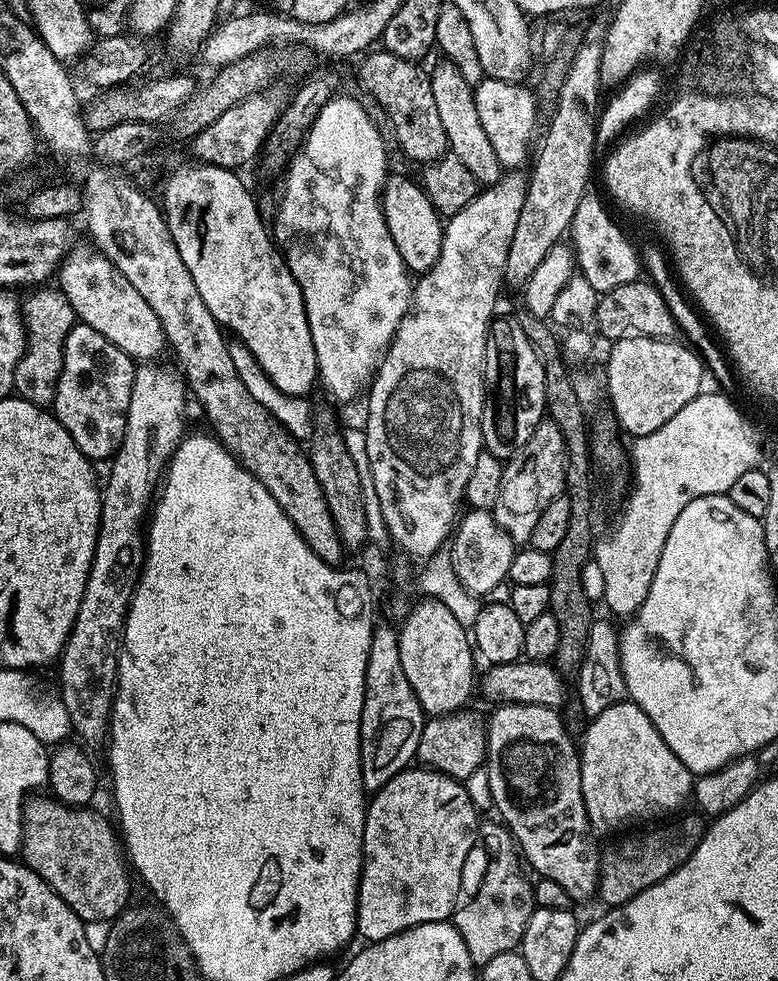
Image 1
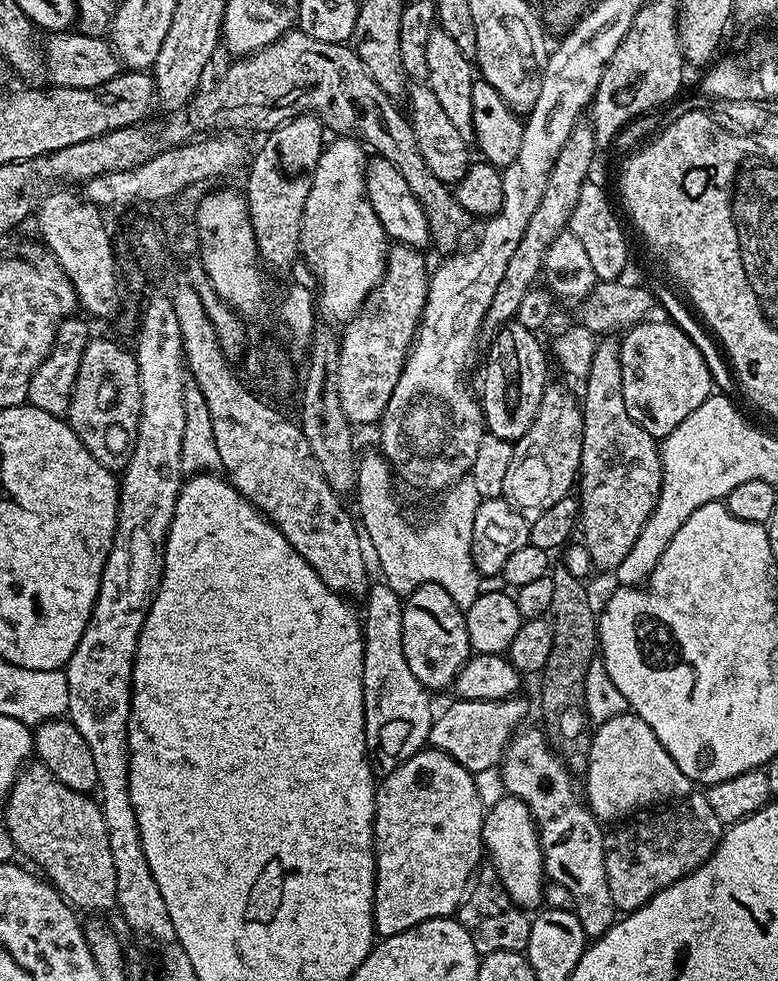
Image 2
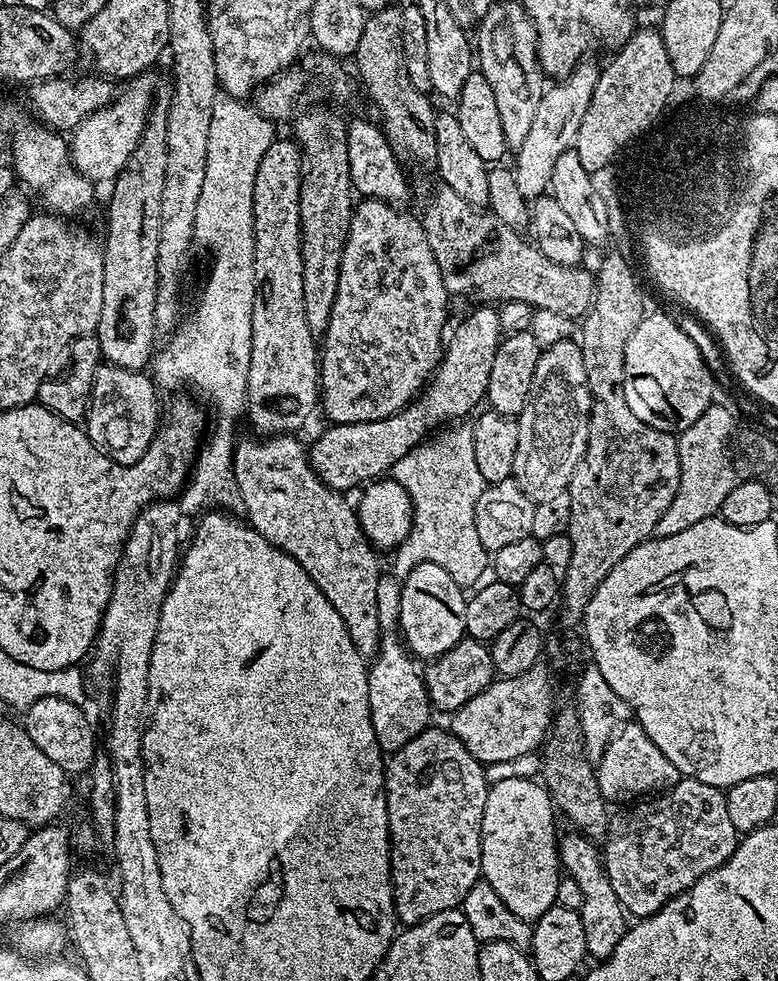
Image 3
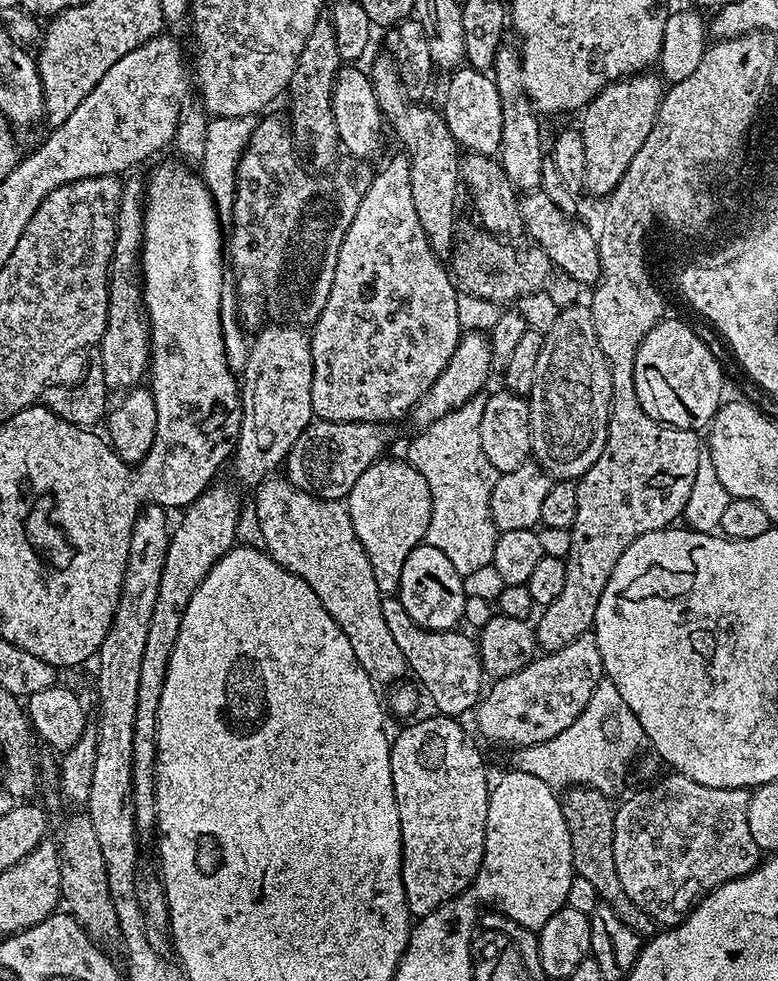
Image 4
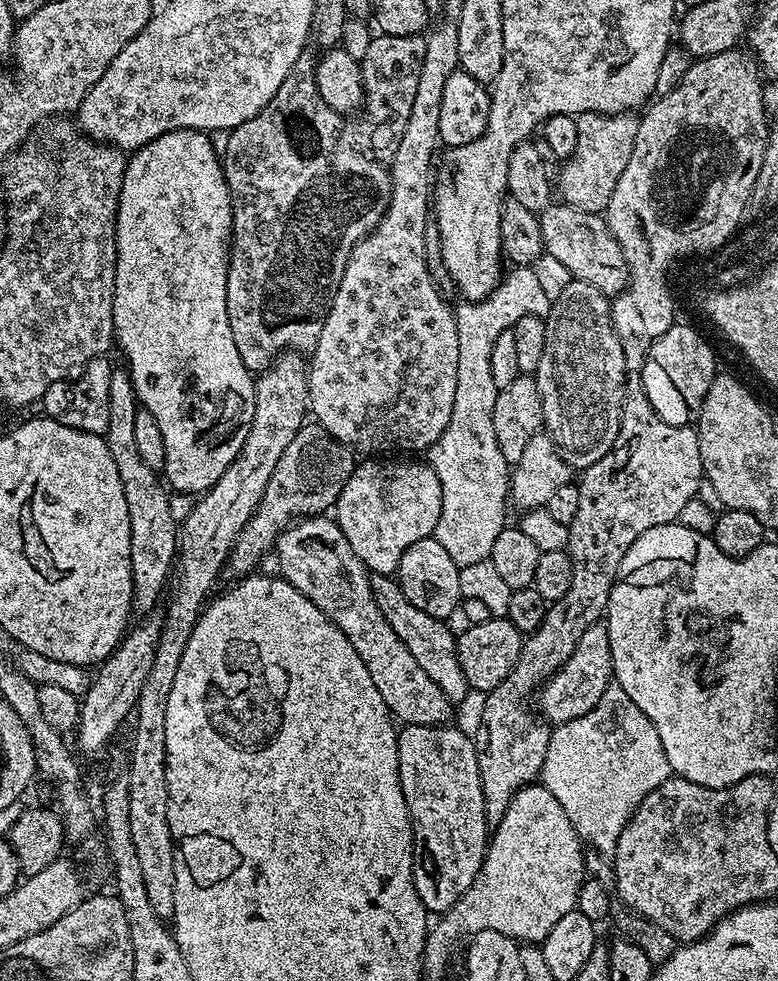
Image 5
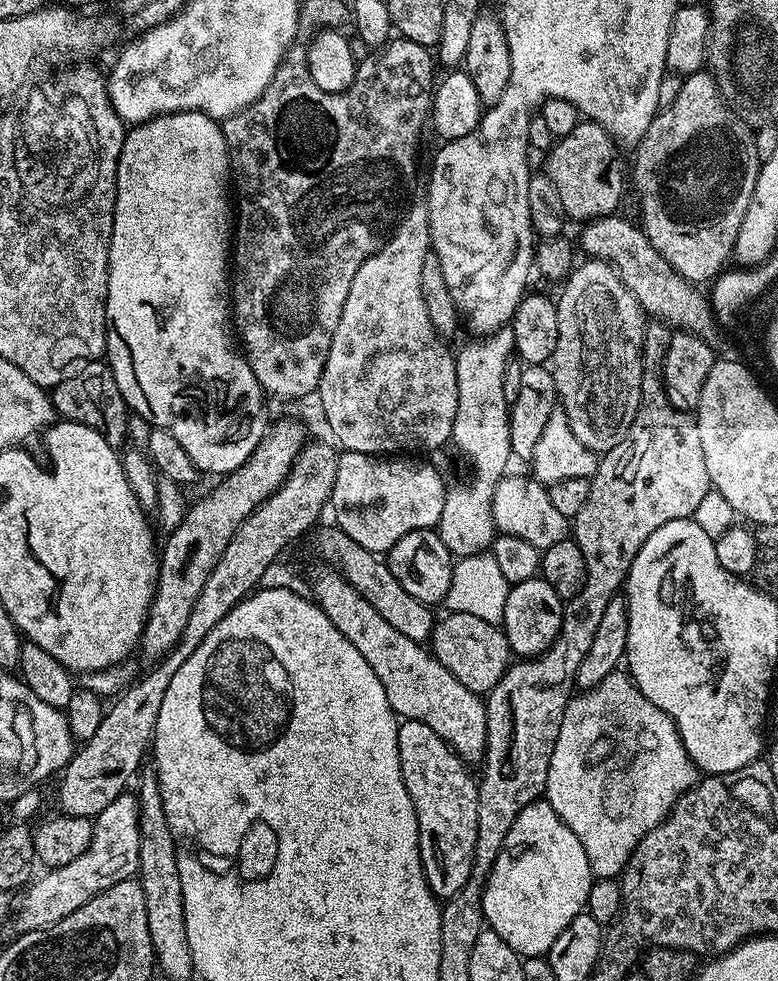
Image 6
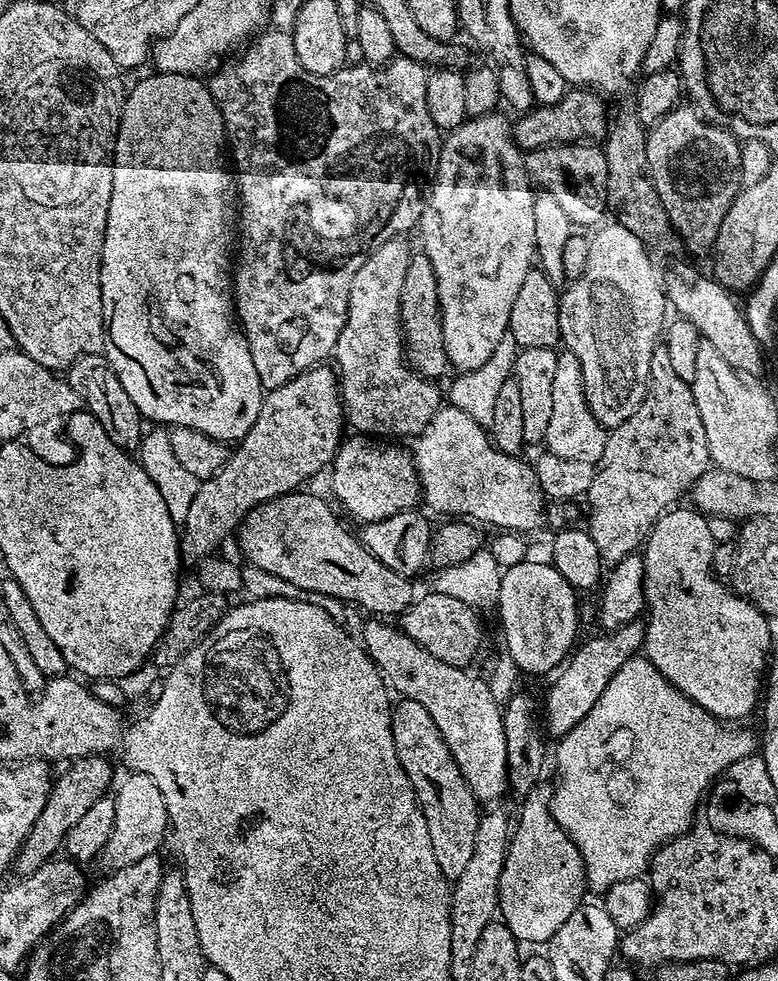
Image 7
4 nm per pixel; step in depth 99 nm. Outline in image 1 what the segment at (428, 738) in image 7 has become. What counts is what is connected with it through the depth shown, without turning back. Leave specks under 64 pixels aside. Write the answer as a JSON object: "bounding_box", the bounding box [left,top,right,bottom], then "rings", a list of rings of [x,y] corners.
{"bounding_box":[356,766,478,941],"rings":[[[423,766],[405,768],[394,778],[390,778],[390,782],[386,782],[386,786],[378,789],[367,801],[364,813],[364,865],[360,867],[360,889],[356,895],[356,931],[361,937],[365,936],[365,941],[385,940],[419,924],[429,924],[439,920],[447,921],[451,917],[461,899],[460,883],[464,880],[464,867],[468,864],[468,855],[471,854],[472,847],[475,844],[477,847],[478,844],[478,819],[476,820],[476,816],[478,816],[478,809],[470,802],[470,794],[465,790],[461,781],[455,780],[453,776],[446,776],[443,772]]]}

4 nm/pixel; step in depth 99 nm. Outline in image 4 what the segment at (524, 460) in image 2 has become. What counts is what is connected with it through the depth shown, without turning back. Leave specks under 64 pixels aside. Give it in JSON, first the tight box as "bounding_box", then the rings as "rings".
{"bounding_box":[530,303,610,480],"rings":[[[587,303],[561,307],[554,322],[543,333],[538,367],[534,369],[534,386],[530,393],[532,423],[531,459],[543,472],[557,480],[576,480],[584,475],[602,454],[608,437],[608,407],[610,406],[610,370],[594,334],[592,309]]]}

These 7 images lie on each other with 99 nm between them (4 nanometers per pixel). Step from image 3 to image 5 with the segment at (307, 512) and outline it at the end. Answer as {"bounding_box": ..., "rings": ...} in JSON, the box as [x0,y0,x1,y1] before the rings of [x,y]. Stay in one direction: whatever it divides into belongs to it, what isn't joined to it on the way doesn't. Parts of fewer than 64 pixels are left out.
{"bounding_box":[275,514,453,725],"rings":[[[321,514],[301,518],[289,524],[276,539],[275,556],[277,562],[280,563],[279,575],[287,580],[290,586],[294,586],[294,590],[298,590],[310,602],[314,602],[314,606],[318,606],[318,610],[322,610],[322,614],[326,614],[328,621],[334,626],[338,626],[338,630],[342,630],[342,634],[346,634],[350,646],[354,646],[354,650],[358,650],[358,658],[362,658],[366,670],[370,670],[370,678],[374,678],[374,686],[378,686],[378,694],[382,694],[382,702],[386,702],[388,711],[401,725],[447,725],[451,721],[448,719],[452,716],[453,701],[448,700],[446,694],[442,694],[442,690],[438,690],[438,686],[434,686],[434,682],[430,682],[430,674],[426,674],[426,670],[422,670],[422,666],[418,666],[414,654],[410,654],[410,650],[406,650],[402,638],[398,638],[398,634],[394,634],[390,622],[386,622],[382,610],[378,610],[376,595],[372,592],[370,573],[358,558],[358,554],[354,554],[354,550],[350,550],[350,542],[346,542],[346,534],[342,534],[335,519]]]}

